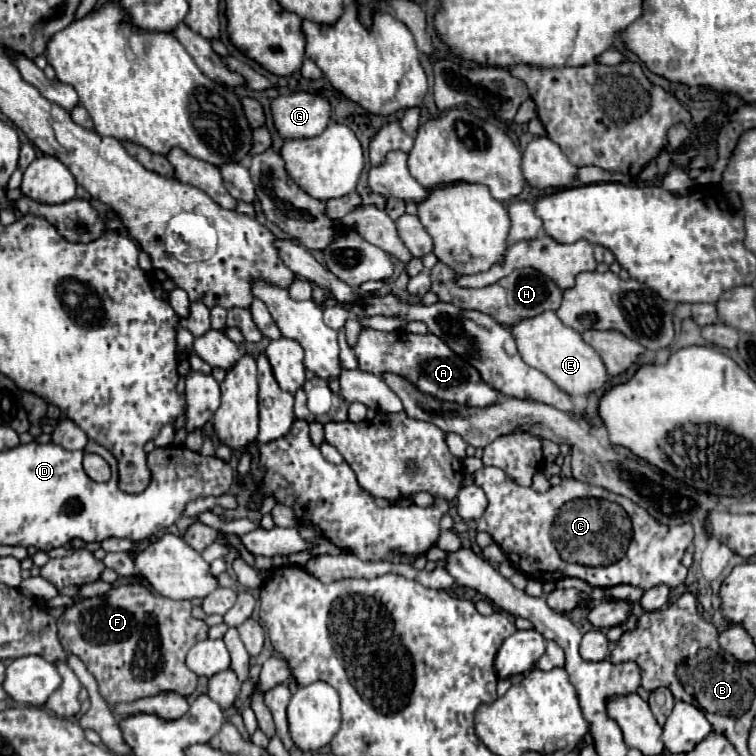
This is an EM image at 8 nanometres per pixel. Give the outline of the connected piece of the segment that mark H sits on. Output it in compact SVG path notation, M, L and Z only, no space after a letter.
M437 263L431 269L431 291L439 297L439 301L443 303L451 303L459 309L475 309L481 313L491 315L497 323L505 325L505 327L513 327L517 325L521 319L529 319L535 317L539 313L545 313L547 309L559 309L561 299L563 299L563 291L543 273L531 269L531 267L523 267L523 269L515 269L509 277L497 281L495 285L483 287L483 289L459 289L455 285L455 273L443 265Z

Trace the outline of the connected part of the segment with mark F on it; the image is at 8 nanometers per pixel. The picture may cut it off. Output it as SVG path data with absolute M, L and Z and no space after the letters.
M143 583L113 587L105 597L81 599L59 617L63 649L87 665L99 683L99 693L111 705L131 703L161 691L193 693L197 675L185 665L185 655L191 643L205 637L207 625L191 615L191 601L161 597Z

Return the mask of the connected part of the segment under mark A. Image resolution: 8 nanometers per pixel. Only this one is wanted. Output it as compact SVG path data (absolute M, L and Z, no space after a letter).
M363 329L359 335L357 345L353 347L359 369L369 371L373 375L381 375L385 371L397 373L413 381L423 393L429 393L443 401L457 401L467 403L475 407L487 407L497 401L499 393L485 385L479 377L479 373L465 363L461 357L457 357L437 335L415 335L407 331L395 331L395 333L383 333L375 329Z

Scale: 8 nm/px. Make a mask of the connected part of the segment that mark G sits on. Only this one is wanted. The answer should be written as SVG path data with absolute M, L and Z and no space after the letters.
M295 91L291 95L279 95L271 103L271 113L281 137L317 137L331 119L331 105L321 95Z

